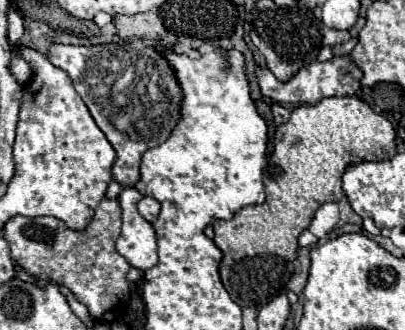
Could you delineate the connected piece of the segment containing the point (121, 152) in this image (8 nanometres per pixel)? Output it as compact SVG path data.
M141 38L101 46L51 44L47 58L71 76L73 88L113 144L117 152L113 180L121 186L135 186L135 182L139 182L143 152L163 144L179 124L179 118L183 118L179 114L183 90L179 82L175 82L175 72L167 58L163 58L149 40Z

